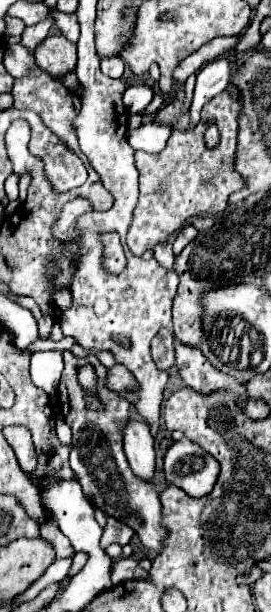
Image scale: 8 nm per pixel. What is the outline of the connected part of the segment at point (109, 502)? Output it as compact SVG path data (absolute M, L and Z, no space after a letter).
M69 351L62 353L64 370L59 383L59 403L63 411L65 423L73 431L73 445L71 445L71 469L75 471L75 477L79 479L83 493L87 499L93 501L97 509L101 509L109 517L119 517L121 523L129 525L141 539L141 543L149 549L161 551L161 541L167 535L167 531L161 527L161 501L153 487L153 483L145 483L145 479L137 479L133 471L129 471L129 463L123 453L123 441L119 435L119 423L125 423L129 419L131 405L115 391L109 391L105 387L97 389L97 395L101 395L103 411L89 409L85 405L85 393L81 391L81 385L77 383L77 369L87 365L87 357L79 359L71 355Z

